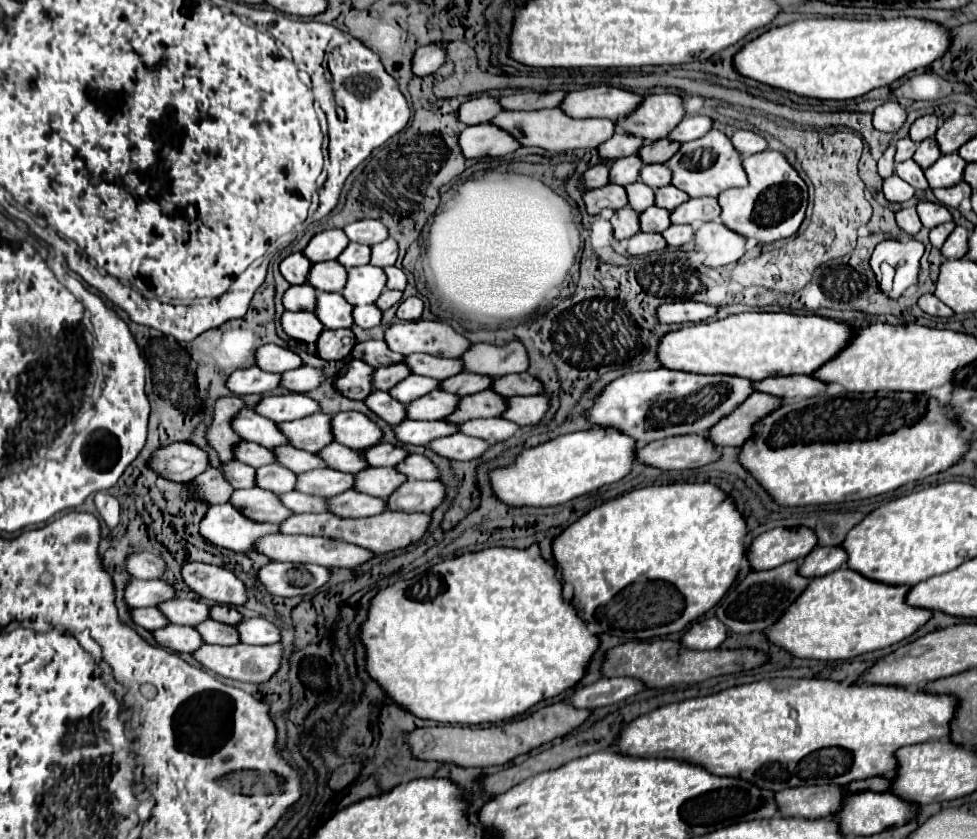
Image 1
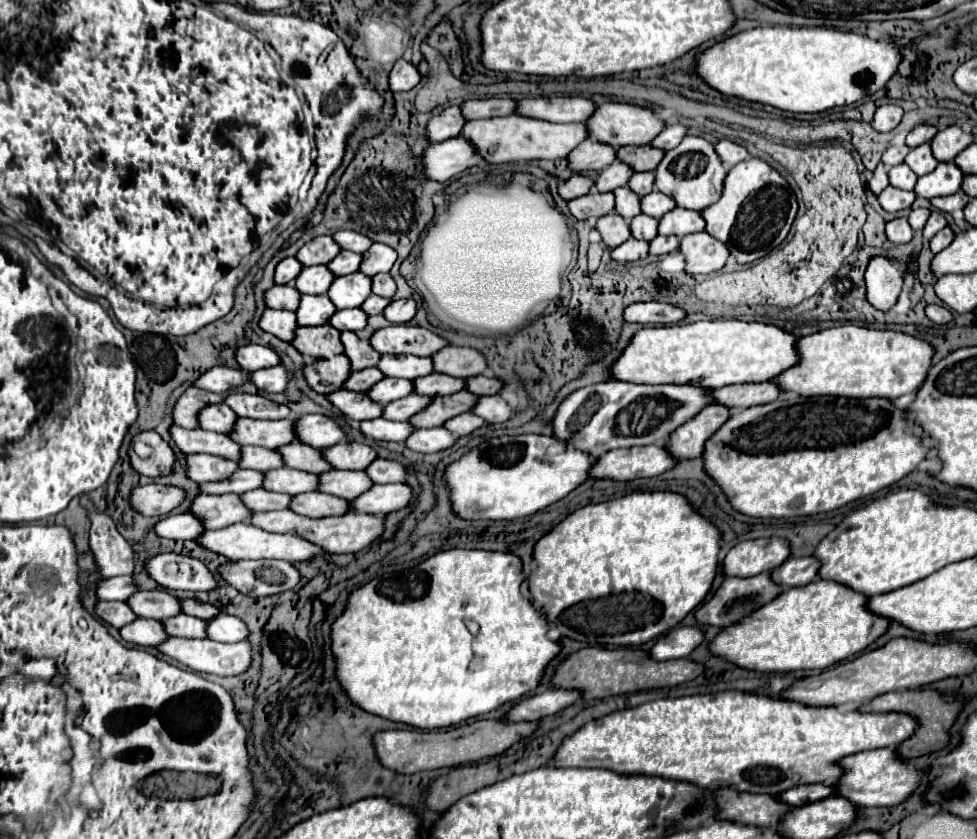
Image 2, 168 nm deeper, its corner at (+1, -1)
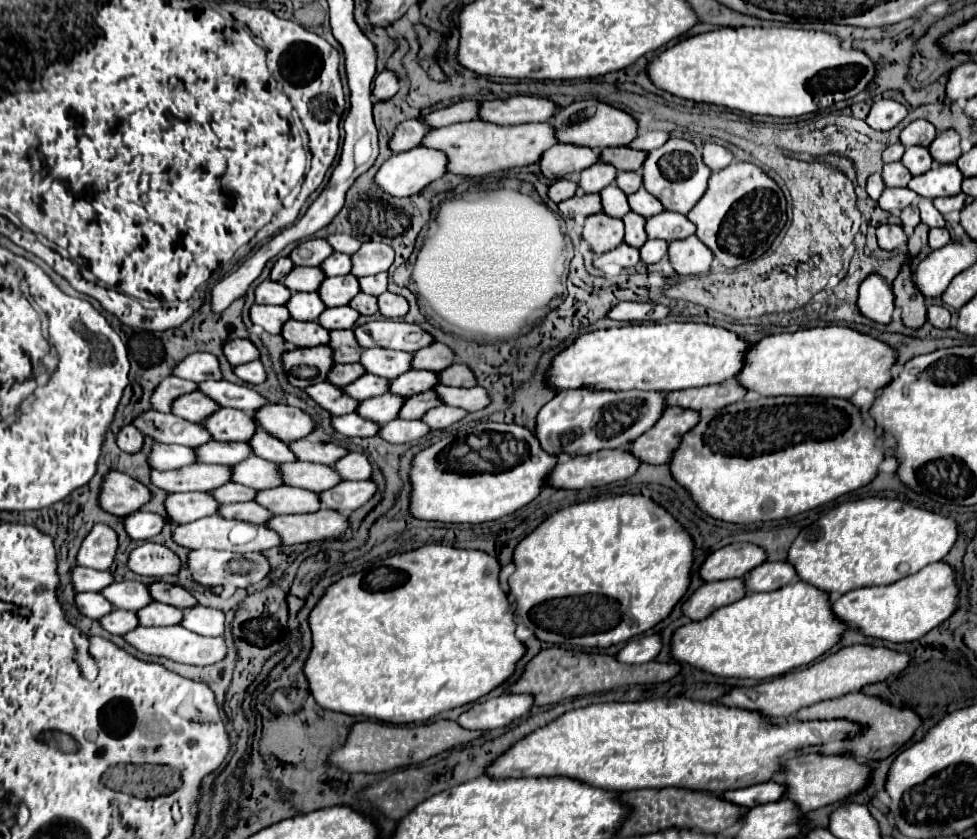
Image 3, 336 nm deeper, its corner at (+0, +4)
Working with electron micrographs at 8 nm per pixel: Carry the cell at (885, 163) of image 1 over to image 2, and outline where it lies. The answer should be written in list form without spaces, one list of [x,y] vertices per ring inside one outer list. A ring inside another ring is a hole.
[[[880,163],[880,165],[876,167],[872,179],[868,181],[868,191],[878,197],[886,187],[888,187],[888,175],[886,175],[886,171],[884,171],[884,165]]]

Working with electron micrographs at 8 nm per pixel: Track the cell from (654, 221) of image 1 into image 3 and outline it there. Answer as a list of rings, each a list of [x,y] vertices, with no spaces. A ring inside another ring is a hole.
[[[629,212],[623,216],[623,222],[625,222],[625,242],[635,248],[641,248],[641,244],[647,242],[647,232],[645,232],[647,220],[635,212]]]

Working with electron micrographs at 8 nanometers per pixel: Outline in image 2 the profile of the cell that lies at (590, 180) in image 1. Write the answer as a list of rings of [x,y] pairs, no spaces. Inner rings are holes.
[[[576,173],[576,175],[572,175],[566,183],[562,183],[562,185],[558,187],[558,193],[560,193],[562,199],[570,201],[570,199],[576,199],[576,197],[582,197],[582,195],[590,193],[592,187],[594,187],[594,181],[592,181],[590,177]]]

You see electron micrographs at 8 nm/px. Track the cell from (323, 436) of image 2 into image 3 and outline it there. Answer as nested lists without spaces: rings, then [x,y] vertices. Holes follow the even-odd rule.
[[[267,404],[255,414],[257,424],[273,432],[273,436],[279,436],[281,440],[293,442],[309,436],[315,428],[315,420],[311,414],[283,404]]]

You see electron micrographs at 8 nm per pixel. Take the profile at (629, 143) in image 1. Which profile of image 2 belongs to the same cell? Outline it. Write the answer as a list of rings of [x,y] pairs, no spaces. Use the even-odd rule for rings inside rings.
[[[586,139],[582,141],[582,145],[574,147],[574,151],[570,151],[566,159],[568,159],[568,169],[574,173],[588,173],[588,171],[598,173],[616,161],[616,151],[606,143]]]

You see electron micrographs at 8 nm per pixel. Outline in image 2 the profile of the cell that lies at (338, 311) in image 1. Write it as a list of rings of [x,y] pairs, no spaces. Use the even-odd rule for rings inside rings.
[[[302,295],[300,307],[296,309],[298,325],[324,325],[334,315],[336,307],[328,295]]]

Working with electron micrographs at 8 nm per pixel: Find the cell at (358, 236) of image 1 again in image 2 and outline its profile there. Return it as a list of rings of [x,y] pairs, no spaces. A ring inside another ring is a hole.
[[[338,231],[332,235],[332,239],[340,245],[340,249],[348,249],[358,255],[368,251],[372,245],[372,241],[368,237],[364,237],[362,233],[356,233],[356,231]]]

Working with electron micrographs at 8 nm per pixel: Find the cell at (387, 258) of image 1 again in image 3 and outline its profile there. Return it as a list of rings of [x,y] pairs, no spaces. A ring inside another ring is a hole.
[[[365,242],[359,252],[355,252],[353,258],[353,274],[357,278],[361,276],[371,276],[371,274],[379,274],[389,270],[389,266],[393,264],[393,248],[389,244],[383,242]]]

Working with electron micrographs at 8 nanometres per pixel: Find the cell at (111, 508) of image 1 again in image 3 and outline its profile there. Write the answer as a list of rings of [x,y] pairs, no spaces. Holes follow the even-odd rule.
[[[95,524],[81,544],[77,564],[95,570],[109,570],[115,560],[115,554],[117,554],[117,532],[107,524]]]

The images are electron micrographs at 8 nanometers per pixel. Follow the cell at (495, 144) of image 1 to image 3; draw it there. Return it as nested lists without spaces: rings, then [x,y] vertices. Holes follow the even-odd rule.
[[[417,146],[393,154],[377,172],[375,184],[391,196],[411,196],[427,184],[447,174],[447,154],[443,150]]]

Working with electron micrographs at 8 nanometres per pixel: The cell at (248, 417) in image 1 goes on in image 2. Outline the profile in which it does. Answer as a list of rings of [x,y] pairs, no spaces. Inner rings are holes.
[[[224,403],[206,405],[206,409],[198,413],[198,425],[206,431],[216,431],[216,433],[230,433],[236,419],[238,419],[236,413]]]

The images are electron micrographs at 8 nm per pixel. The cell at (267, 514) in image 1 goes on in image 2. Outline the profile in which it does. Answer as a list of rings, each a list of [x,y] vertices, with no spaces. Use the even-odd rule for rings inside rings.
[[[198,495],[188,509],[198,521],[202,521],[204,529],[220,529],[226,525],[242,523],[250,517],[250,511],[244,507],[238,495]]]

